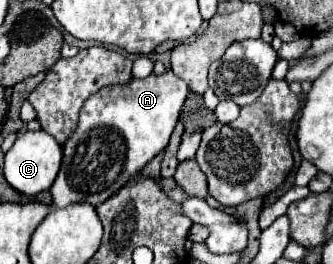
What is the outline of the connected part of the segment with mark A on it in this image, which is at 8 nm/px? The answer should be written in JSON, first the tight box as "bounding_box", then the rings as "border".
{"bounding_box":[49,70,189,208],"border":[[[171,70],[143,80],[131,78],[127,84],[105,86],[85,100],[77,128],[63,144],[61,170],[49,188],[53,204],[65,208],[73,202],[101,204],[113,196],[129,178],[139,172],[167,144],[175,128],[183,102],[189,94],[187,84]]]}

